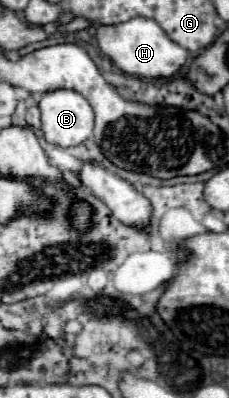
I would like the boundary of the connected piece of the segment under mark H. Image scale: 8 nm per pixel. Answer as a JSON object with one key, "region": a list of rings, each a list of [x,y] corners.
{"region":[[[134,17],[126,23],[118,25],[102,25],[96,29],[96,39],[104,55],[112,59],[112,63],[134,77],[146,79],[172,79],[188,59],[188,51],[178,43],[170,41],[160,25],[146,17]]]}

